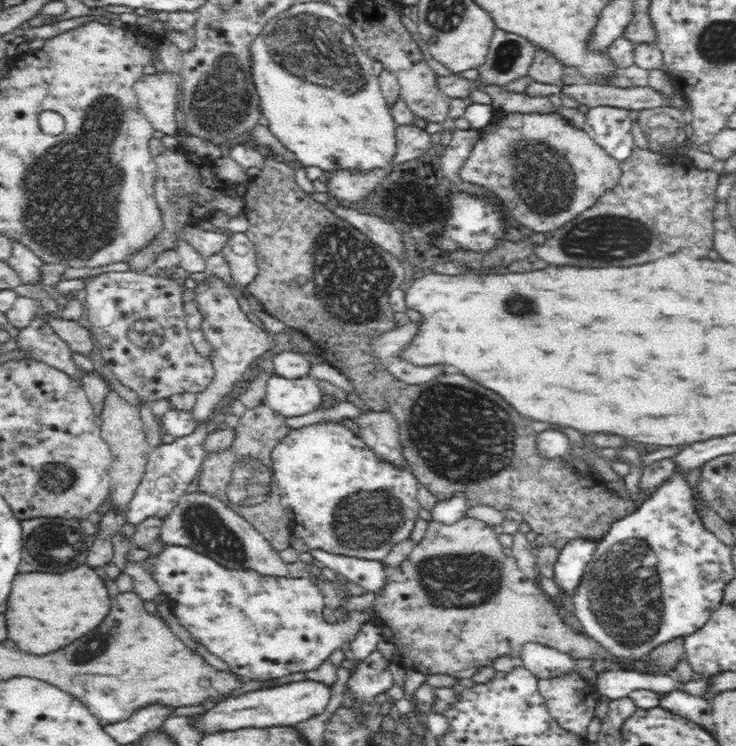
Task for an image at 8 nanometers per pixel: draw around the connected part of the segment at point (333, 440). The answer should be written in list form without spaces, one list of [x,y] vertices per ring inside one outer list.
[[[325,422],[304,426],[296,430],[292,429],[290,434],[280,440],[274,447],[270,455],[273,462],[272,478],[278,483],[279,503],[285,515],[289,518],[289,526],[293,534],[300,536],[311,549],[322,550],[334,555],[380,561],[382,558],[386,558],[386,554],[388,554],[396,544],[400,544],[402,540],[410,538],[410,532],[412,532],[412,528],[414,528],[414,524],[416,524],[416,518],[420,518],[418,516],[420,504],[417,500],[419,480],[414,477],[409,469],[400,469],[400,467],[396,467],[379,459],[374,454],[374,451],[370,450],[370,448],[364,444],[364,441],[360,440],[352,430],[349,430],[342,423]]]

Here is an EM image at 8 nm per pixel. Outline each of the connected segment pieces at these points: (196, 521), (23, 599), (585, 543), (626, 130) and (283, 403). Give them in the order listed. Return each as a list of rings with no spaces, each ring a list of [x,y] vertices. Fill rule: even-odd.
[[[185,493],[163,520],[159,538],[165,545],[183,546],[204,554],[226,568],[251,568],[268,576],[289,576],[290,565],[274,551],[268,539],[241,512],[213,494]]]
[[[85,562],[62,574],[18,574],[8,598],[8,634],[20,650],[48,654],[94,630],[111,611],[111,600],[102,578]]]
[[[586,539],[571,540],[559,550],[553,570],[555,574],[553,580],[563,592],[572,596],[583,578],[594,550],[596,550],[596,542]]]
[[[597,106],[588,108],[583,129],[603,148],[606,155],[618,162],[627,160],[635,148],[632,120],[625,108]]]
[[[273,374],[267,381],[266,406],[285,418],[304,416],[320,408],[322,394],[313,377],[284,379]]]

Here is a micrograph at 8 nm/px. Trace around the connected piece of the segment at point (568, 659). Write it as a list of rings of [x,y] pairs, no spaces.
[[[536,643],[525,644],[520,659],[539,679],[564,678],[577,673],[576,660],[570,655]]]

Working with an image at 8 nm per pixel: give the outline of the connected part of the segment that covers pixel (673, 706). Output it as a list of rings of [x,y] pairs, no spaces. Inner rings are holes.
[[[670,691],[658,694],[659,706],[674,714],[680,714],[704,728],[714,728],[712,722],[711,704],[698,696],[688,694],[684,691]]]

